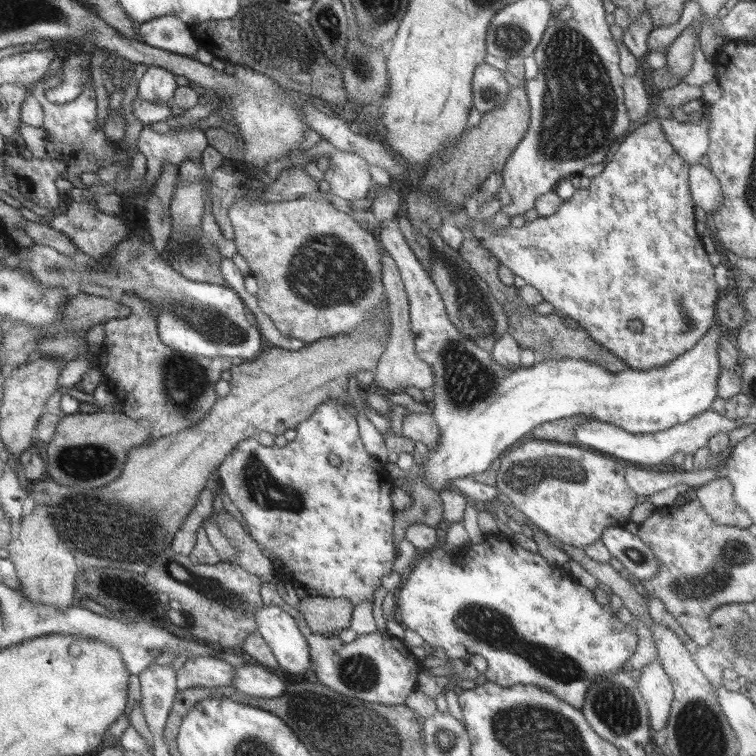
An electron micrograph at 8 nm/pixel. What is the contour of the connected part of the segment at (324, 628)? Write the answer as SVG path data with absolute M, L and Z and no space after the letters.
M309 594L300 599L297 609L314 632L335 636L352 622L355 606L348 599L320 595L312 597Z

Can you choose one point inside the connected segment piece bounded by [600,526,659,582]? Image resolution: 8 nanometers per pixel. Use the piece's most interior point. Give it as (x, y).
(639, 559)

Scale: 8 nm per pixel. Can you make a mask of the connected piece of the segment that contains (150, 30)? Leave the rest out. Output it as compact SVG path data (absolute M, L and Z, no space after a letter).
M176 15L140 23L137 34L143 43L180 56L195 58L201 45L191 27Z

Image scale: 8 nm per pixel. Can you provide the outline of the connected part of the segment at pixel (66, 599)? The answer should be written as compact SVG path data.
M38 505L33 511L23 517L18 524L15 535L7 546L10 552L9 559L15 564L18 578L21 582L20 591L32 602L51 604L57 609L72 606L74 600L74 578L78 574L76 557L60 538L58 529L51 515L51 508L46 505Z

